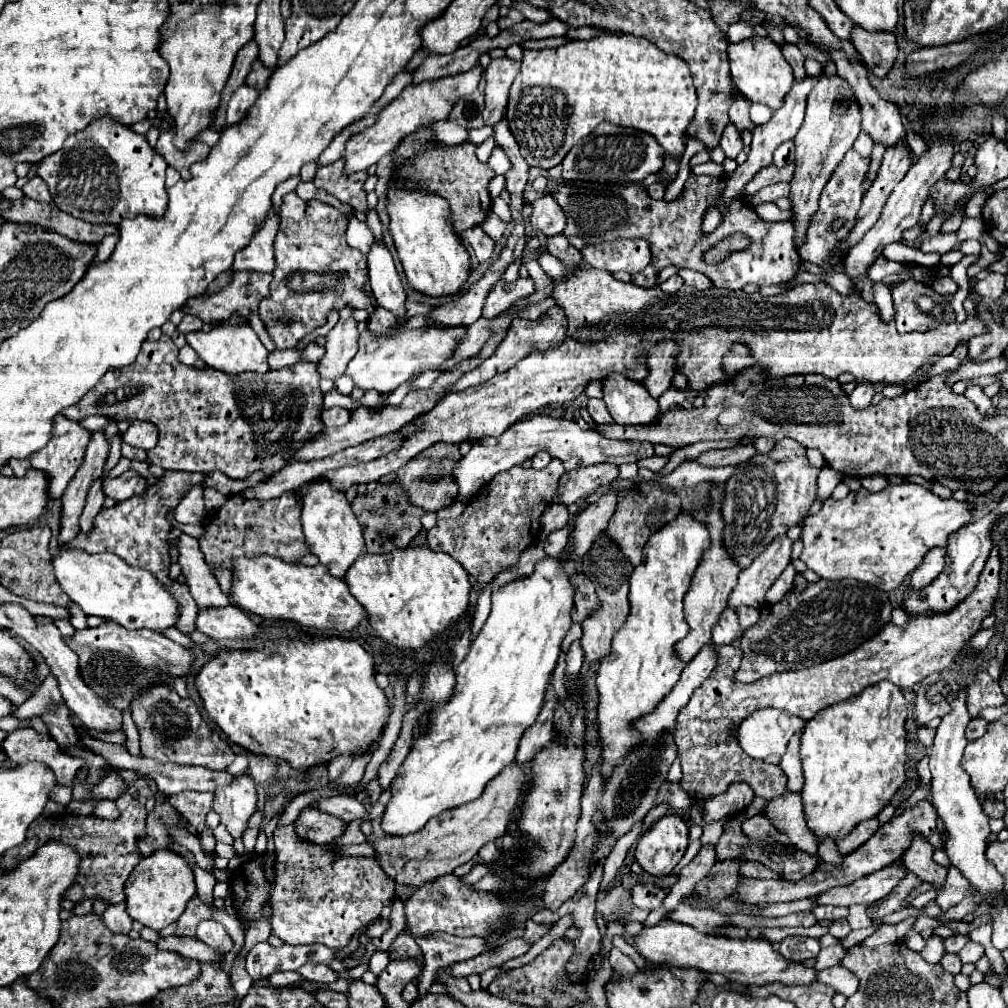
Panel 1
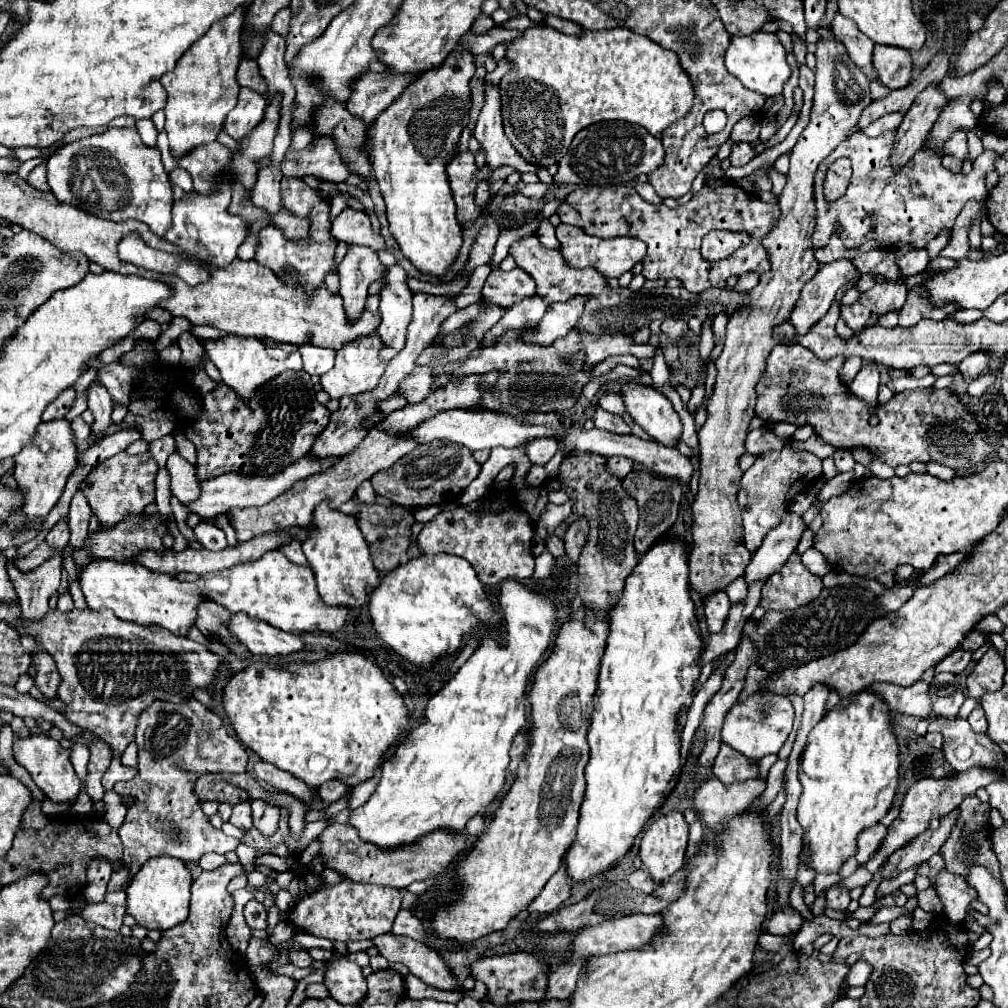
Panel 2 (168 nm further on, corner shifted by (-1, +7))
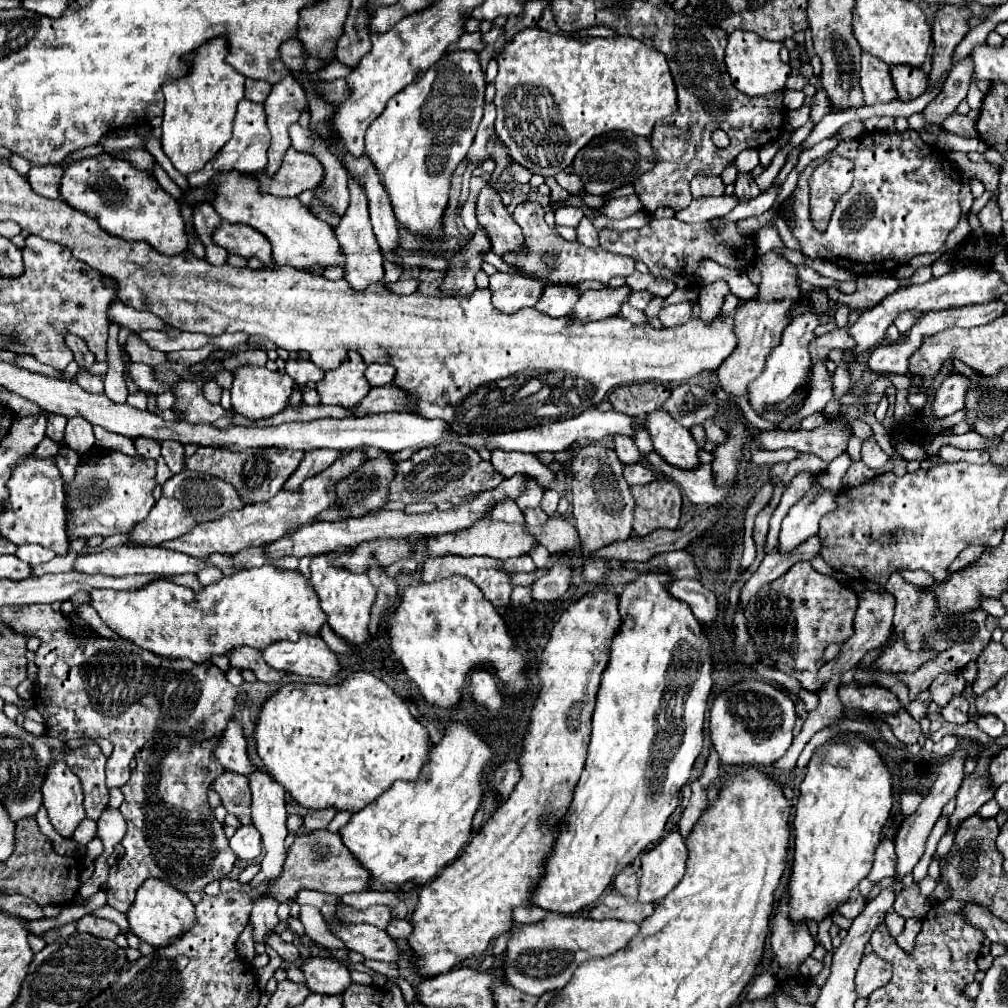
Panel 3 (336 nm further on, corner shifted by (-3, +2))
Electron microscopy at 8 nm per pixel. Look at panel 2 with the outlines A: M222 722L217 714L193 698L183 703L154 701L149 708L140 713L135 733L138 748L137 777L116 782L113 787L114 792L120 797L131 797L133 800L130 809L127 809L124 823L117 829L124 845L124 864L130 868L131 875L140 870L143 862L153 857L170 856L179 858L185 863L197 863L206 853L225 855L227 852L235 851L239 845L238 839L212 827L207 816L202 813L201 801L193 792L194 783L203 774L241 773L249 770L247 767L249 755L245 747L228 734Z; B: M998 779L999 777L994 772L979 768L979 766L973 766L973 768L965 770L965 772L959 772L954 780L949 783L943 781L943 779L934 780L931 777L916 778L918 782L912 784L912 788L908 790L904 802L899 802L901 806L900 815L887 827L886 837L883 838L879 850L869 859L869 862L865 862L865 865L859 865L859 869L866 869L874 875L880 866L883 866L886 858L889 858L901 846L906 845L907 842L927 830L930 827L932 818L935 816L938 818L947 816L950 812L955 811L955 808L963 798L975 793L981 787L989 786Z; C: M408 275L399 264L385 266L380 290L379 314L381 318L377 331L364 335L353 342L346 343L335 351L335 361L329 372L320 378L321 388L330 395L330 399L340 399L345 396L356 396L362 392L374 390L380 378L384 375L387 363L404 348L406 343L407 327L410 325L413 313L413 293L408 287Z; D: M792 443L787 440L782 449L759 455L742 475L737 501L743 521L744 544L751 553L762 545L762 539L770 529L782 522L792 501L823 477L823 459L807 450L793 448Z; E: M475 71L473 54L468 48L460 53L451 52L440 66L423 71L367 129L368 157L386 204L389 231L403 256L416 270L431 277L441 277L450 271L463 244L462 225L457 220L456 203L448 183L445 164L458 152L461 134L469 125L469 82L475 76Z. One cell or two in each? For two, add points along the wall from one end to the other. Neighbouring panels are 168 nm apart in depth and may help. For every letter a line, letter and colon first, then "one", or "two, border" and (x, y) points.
A: one
B: one
C: two, border (377, 331), (383, 345), (380, 358), (386, 363)
D: one
E: one

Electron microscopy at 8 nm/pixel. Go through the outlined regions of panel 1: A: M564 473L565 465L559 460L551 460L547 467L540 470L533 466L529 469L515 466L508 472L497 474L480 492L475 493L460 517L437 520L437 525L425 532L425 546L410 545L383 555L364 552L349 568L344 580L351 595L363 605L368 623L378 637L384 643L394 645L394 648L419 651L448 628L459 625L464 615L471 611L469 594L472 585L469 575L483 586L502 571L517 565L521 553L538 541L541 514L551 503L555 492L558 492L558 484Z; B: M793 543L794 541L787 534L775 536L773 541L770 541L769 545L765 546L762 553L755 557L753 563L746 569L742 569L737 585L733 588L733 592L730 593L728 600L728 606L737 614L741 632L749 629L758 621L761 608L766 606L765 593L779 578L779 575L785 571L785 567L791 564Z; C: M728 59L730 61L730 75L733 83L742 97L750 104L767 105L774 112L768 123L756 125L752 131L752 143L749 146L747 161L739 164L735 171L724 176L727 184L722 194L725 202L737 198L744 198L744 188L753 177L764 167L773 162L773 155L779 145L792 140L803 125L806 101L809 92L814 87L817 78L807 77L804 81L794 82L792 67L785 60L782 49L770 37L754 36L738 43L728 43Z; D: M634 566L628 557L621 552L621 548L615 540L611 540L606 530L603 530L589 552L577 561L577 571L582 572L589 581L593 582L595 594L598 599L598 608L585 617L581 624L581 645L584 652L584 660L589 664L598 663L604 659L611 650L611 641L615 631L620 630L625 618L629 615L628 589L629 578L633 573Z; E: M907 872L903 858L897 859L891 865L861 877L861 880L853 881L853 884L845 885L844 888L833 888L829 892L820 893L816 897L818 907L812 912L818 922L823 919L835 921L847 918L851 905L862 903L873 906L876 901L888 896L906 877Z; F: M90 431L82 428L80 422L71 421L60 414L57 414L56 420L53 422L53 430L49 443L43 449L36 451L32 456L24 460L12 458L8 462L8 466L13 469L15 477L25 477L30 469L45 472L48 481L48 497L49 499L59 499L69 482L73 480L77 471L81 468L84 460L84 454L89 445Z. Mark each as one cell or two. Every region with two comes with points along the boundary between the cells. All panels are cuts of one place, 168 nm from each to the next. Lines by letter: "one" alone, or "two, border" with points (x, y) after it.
A: two, border (425, 545), (433, 550), (447, 552), (469, 574)
B: two, border (733, 609), (740, 604), (760, 609)
C: two, border (794, 82), (784, 95), (782, 104), (774, 112)
D: one
E: two, border (818, 905), (833, 904), (848, 908)
F: one

